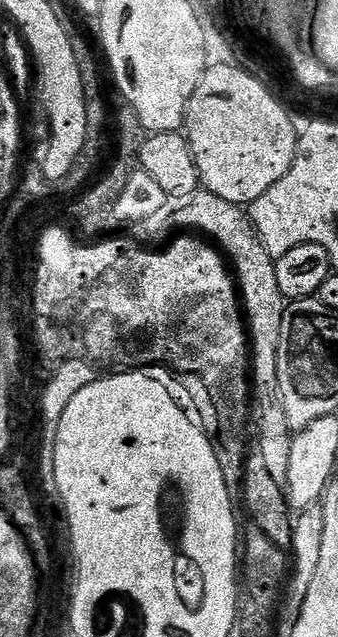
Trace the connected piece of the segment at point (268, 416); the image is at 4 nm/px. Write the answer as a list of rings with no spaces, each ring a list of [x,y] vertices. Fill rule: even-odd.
[[[199,192],[192,197],[179,201],[151,218],[148,229],[154,234],[166,234],[177,226],[195,226],[203,235],[209,236],[217,245],[225,244],[238,261],[243,285],[246,287],[247,305],[250,306],[251,322],[254,322],[255,343],[258,345],[258,380],[259,386],[252,391],[256,399],[258,414],[258,438],[256,444],[260,452],[266,450],[266,457],[274,466],[282,466],[286,458],[292,457],[292,440],[294,434],[288,428],[288,420],[284,410],[278,410],[278,402],[274,402],[274,385],[278,382],[278,349],[280,348],[280,328],[284,320],[288,300],[280,292],[280,284],[276,284],[275,259],[268,256],[256,228],[250,222],[250,215],[243,207],[232,204],[228,200],[220,200],[220,196]]]

